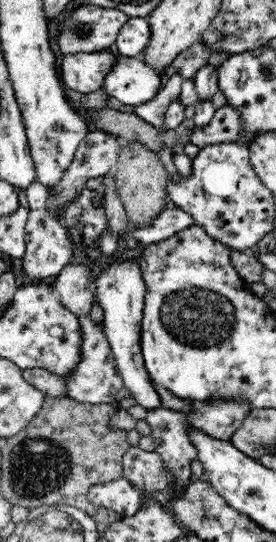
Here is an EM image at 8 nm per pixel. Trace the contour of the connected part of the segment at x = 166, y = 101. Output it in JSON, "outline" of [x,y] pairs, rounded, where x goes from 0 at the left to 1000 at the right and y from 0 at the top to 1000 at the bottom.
{"outline":[[[612,133],[612,149],[591,168],[576,168],[547,186],[482,194],[482,210],[500,212],[518,223],[547,229],[576,247],[598,247],[605,242],[598,229],[598,208],[641,179],[649,179],[663,142],[641,133]]]}

